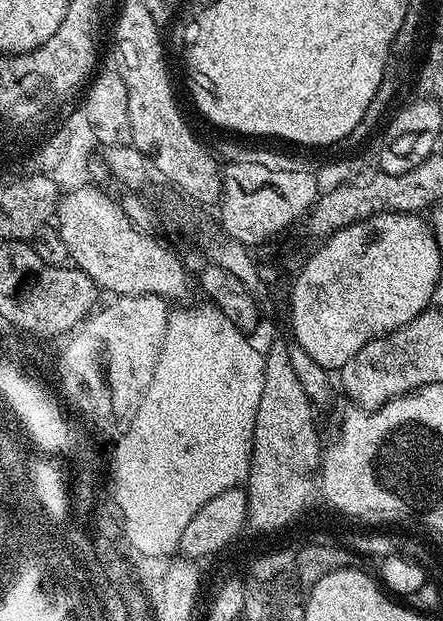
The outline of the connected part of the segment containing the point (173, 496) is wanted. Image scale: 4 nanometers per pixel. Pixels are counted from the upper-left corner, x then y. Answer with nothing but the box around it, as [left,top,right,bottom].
[110,302,265,558]

